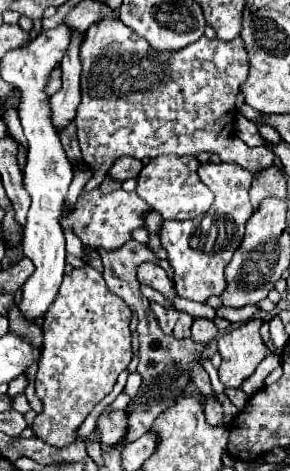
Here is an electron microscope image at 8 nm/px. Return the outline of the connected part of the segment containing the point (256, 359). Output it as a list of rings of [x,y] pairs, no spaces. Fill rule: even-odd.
[[[250,319],[218,339],[222,365],[218,369],[224,387],[238,389],[266,357],[268,347],[260,337],[260,319]]]

